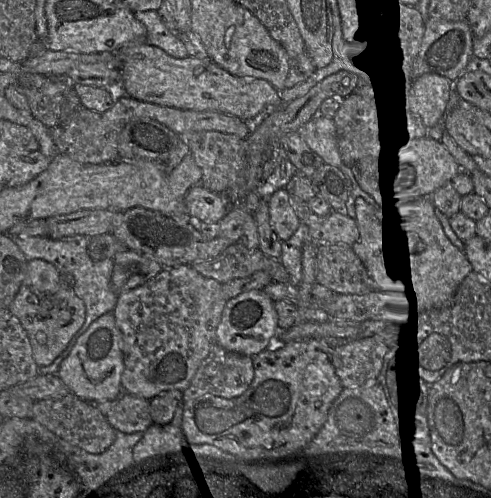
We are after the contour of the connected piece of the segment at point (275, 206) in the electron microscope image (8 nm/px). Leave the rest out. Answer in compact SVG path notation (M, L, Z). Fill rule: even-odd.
M286 188L265 191L269 205L270 223L282 241L288 240L299 227L299 219L291 205Z

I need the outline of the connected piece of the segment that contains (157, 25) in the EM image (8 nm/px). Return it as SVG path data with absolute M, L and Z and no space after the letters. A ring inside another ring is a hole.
M157 11L134 12L134 16L146 27L147 36L145 43L162 49L171 57L187 57L184 44L175 32L166 28Z

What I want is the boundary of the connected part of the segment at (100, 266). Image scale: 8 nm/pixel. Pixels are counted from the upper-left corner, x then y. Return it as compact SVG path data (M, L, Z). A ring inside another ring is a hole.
M21 233L9 235L9 237L23 253L27 261L33 259L45 260L56 267L63 279L69 278L71 280L70 286L85 304L85 319L80 329L72 337L66 349L51 364L44 366L45 369L39 370L41 374L56 374L62 361L69 355L78 338L89 325L99 316L113 311L118 299L118 294L111 288L114 261L112 259L93 261L87 251L90 237L84 235L51 239L49 237L29 236Z

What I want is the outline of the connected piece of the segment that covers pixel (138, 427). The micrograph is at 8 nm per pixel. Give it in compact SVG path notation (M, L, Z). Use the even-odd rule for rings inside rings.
M121 393L117 399L99 405L109 424L123 433L144 432L152 423L148 399Z

